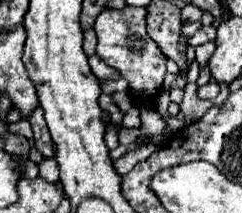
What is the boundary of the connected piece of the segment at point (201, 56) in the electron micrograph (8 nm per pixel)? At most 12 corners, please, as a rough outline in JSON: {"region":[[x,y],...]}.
{"region":[[203,43],[195,49],[199,65],[209,71],[207,59],[213,51],[213,43]]}

